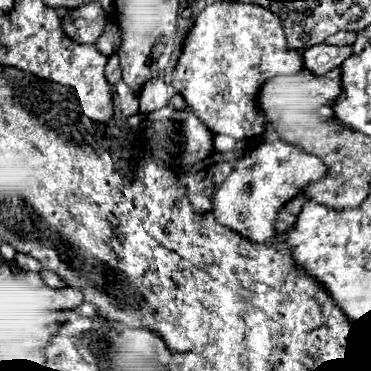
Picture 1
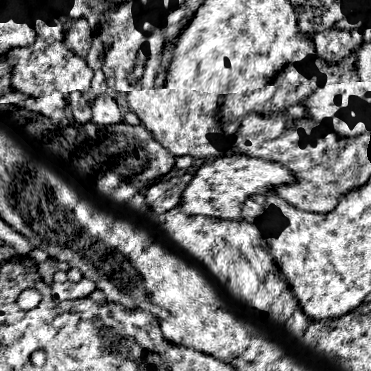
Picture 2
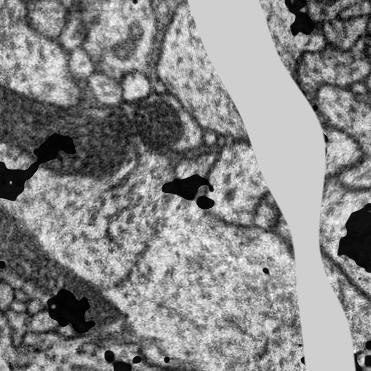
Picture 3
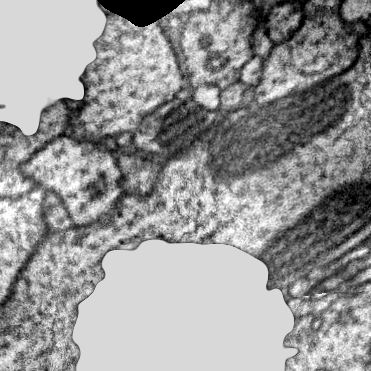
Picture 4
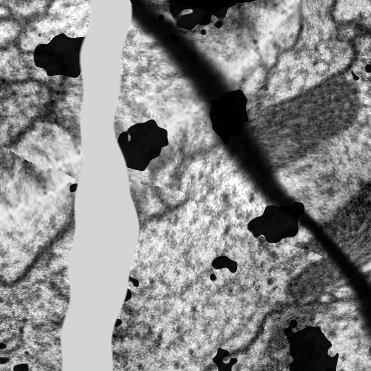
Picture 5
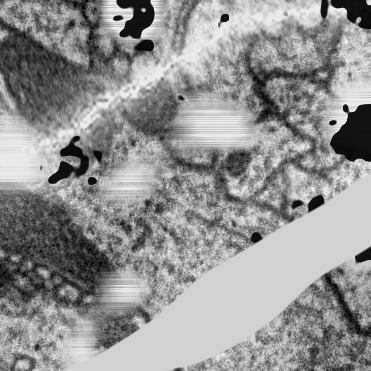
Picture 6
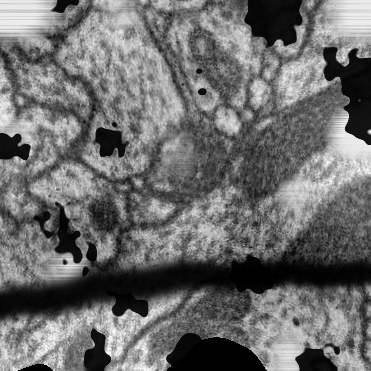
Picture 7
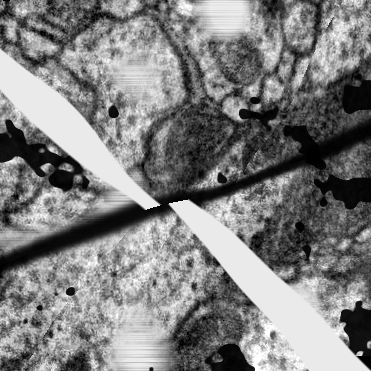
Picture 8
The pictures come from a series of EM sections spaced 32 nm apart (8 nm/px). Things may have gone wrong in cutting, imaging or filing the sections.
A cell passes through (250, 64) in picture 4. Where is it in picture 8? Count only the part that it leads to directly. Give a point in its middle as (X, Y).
(273, 90)

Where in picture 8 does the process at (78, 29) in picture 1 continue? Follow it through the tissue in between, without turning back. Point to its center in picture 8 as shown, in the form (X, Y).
(299, 26)

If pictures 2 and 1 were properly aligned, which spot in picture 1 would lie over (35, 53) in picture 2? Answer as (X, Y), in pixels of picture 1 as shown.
(15, 17)

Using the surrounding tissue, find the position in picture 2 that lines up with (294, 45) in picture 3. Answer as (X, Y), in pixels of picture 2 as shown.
(279, 54)

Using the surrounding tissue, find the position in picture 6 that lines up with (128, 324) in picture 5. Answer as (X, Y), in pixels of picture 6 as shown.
(312, 369)

